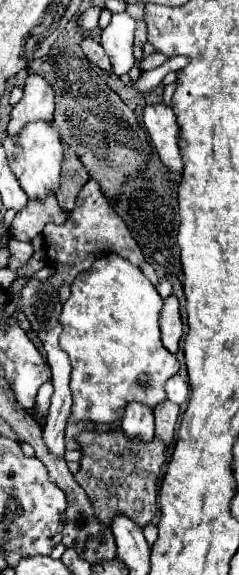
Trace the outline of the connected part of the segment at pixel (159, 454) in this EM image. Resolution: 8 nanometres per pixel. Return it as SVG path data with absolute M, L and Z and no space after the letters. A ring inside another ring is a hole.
M123 431L111 433L81 433L79 435L83 459L81 471L75 481L87 491L93 501L95 515L101 523L111 525L117 513L135 519L137 525L147 525L157 511L157 481L161 479L161 467L167 461L163 453L163 443L153 439L151 443L131 443L125 439ZM125 451L131 451L125 457Z

